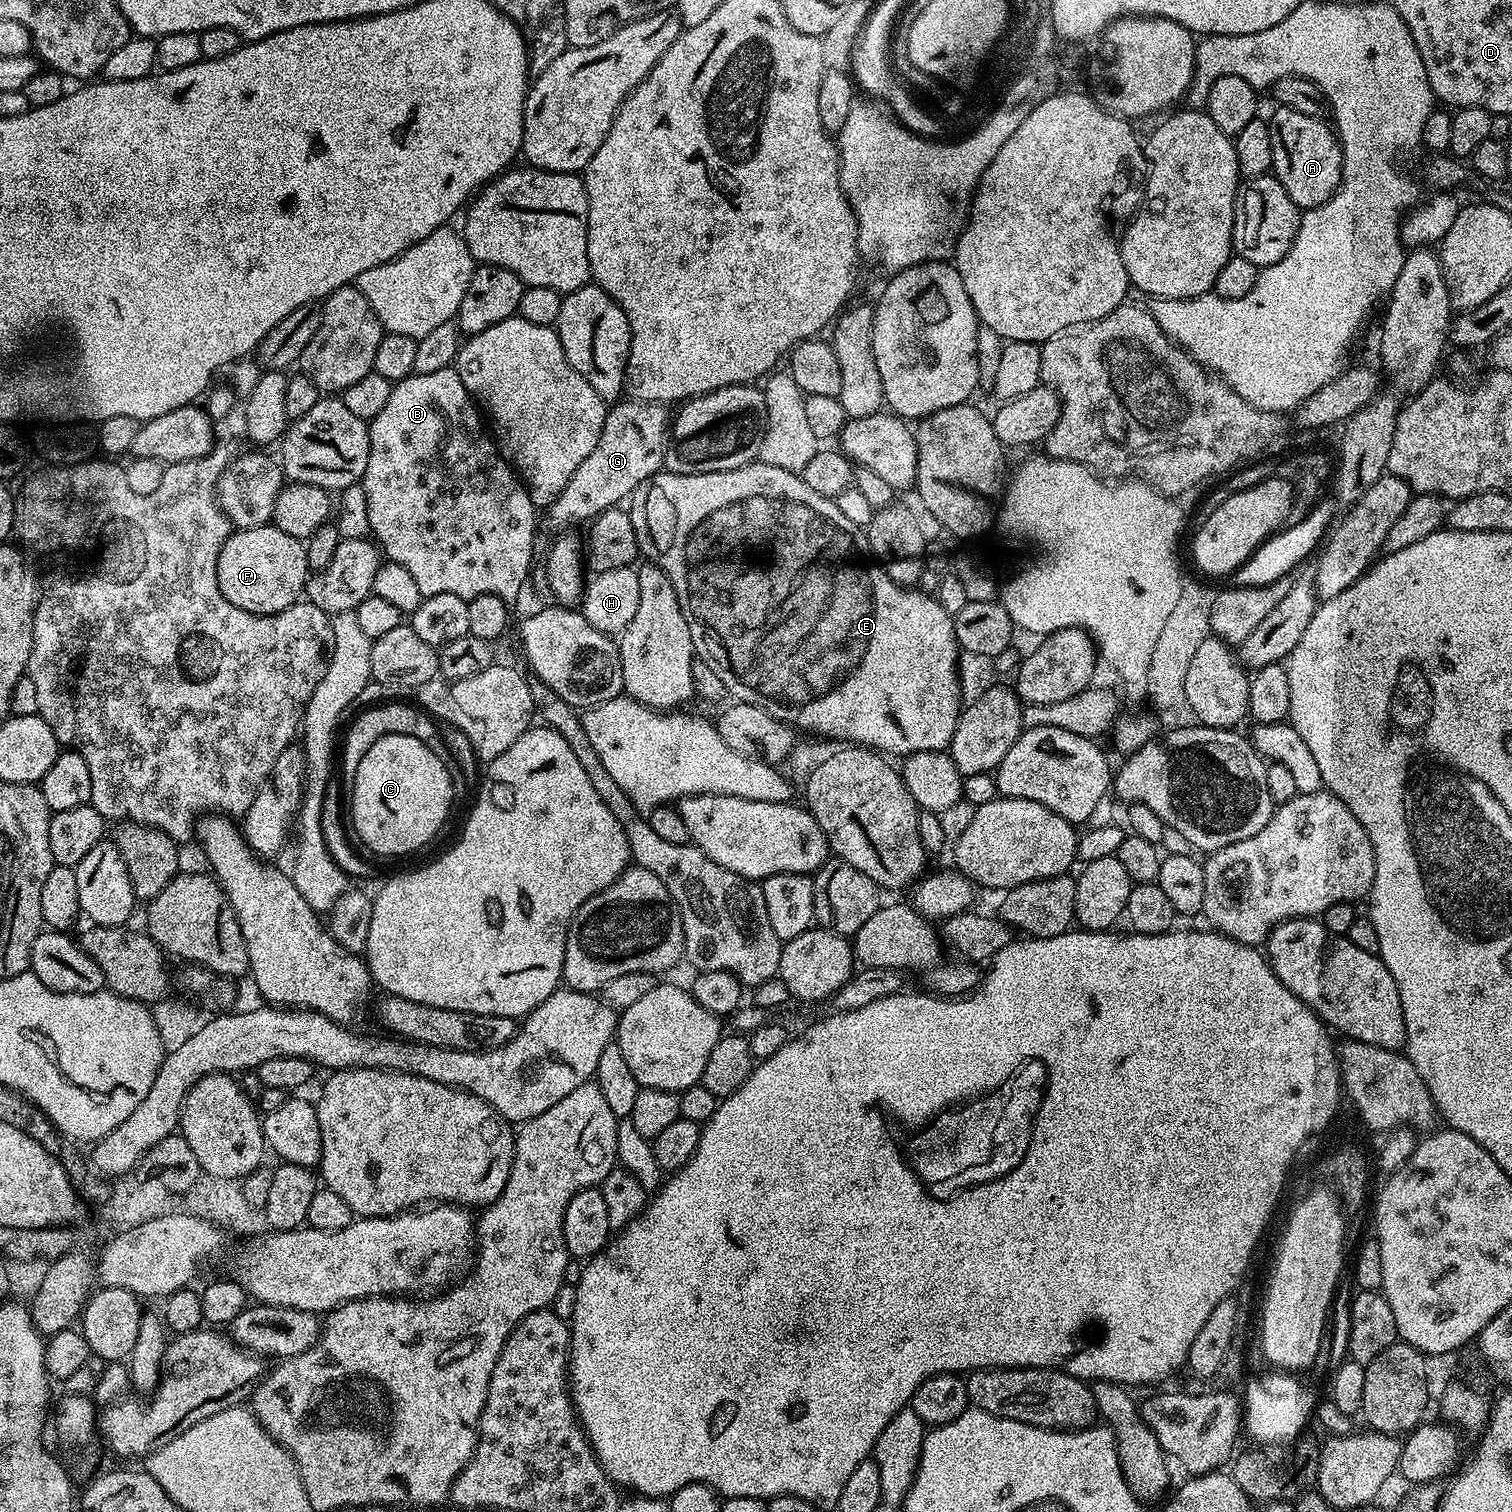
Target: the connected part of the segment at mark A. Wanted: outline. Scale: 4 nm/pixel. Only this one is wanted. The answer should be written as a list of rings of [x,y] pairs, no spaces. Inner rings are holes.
[[[1277,107],[1275,111],[1268,120],[1270,146],[1274,146],[1271,175],[1275,176],[1278,182],[1282,182],[1282,186],[1286,186],[1286,194],[1290,194],[1290,198],[1302,210],[1322,206],[1322,202],[1329,200],[1340,189],[1344,152],[1340,149],[1339,139],[1327,123],[1323,124],[1325,121],[1319,116],[1298,114],[1298,110],[1282,107]]]

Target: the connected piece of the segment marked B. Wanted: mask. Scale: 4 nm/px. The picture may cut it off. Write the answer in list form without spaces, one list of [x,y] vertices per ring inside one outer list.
[[[451,367],[434,370],[434,374],[413,374],[404,380],[395,381],[390,398],[386,401],[385,408],[382,409],[382,414],[378,414],[378,418],[374,418],[368,424],[370,458],[366,462],[362,485],[366,494],[369,530],[381,553],[389,561],[406,568],[424,598],[436,594],[454,594],[470,601],[478,598],[478,594],[494,594],[498,598],[512,602],[518,598],[522,584],[529,581],[528,571],[532,568],[532,547],[536,544],[538,509],[532,503],[523,480],[514,471],[512,465],[500,455],[497,441],[493,439],[490,432],[490,437],[488,437],[483,423],[485,424],[485,421],[482,419],[481,409],[466,390],[466,386],[462,386],[462,378],[458,378],[455,367]]]

